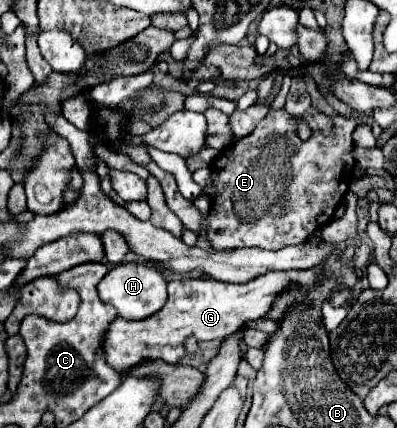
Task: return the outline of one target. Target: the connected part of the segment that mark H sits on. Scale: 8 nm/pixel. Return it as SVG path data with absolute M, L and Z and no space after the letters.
M126 263L112 267L98 285L98 293L104 303L110 303L118 309L118 315L124 319L146 319L160 311L166 303L166 279L154 265Z

